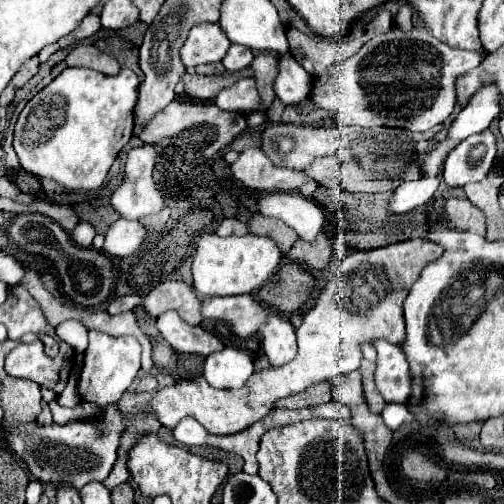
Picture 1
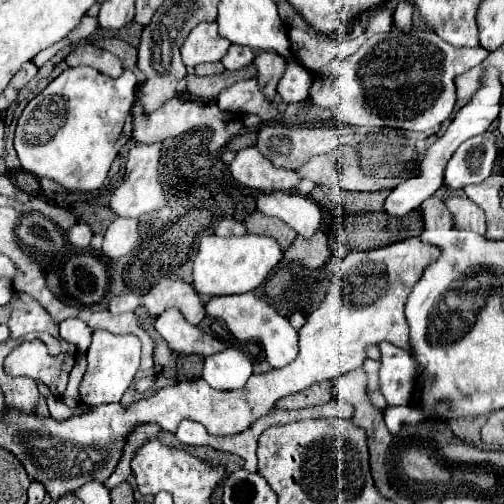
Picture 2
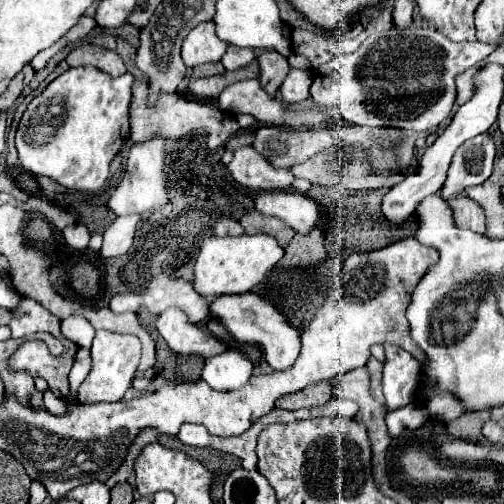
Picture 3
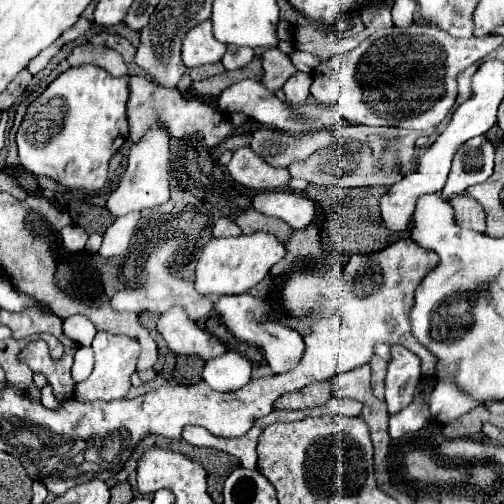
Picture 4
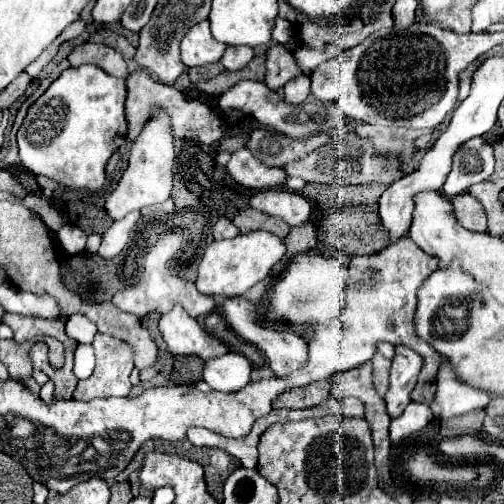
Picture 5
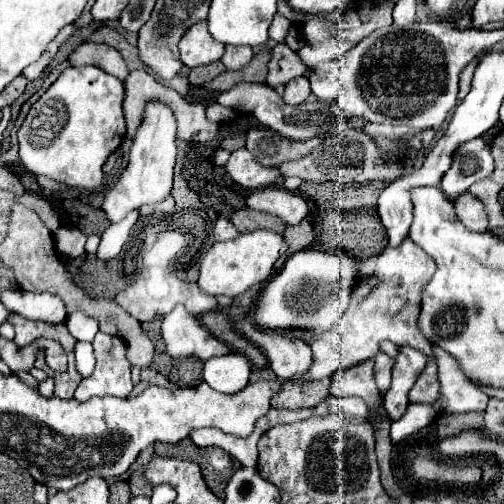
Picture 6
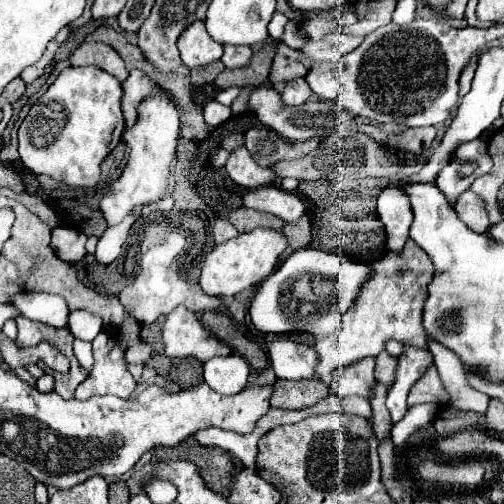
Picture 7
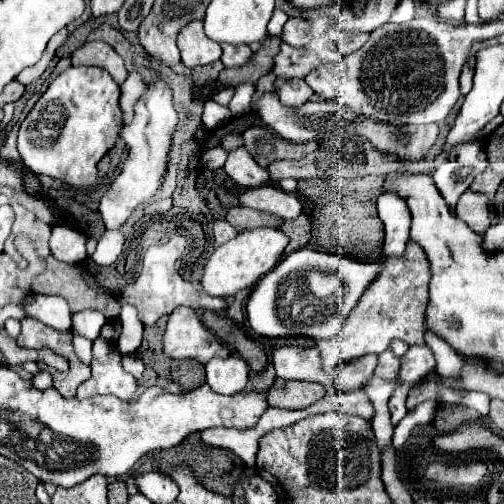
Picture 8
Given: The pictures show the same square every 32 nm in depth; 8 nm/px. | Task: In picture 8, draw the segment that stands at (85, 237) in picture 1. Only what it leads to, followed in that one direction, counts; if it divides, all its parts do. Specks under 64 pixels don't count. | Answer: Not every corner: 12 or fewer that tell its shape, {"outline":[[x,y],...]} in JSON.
{"outline":[[56,224],[50,250],[56,260],[82,262],[86,236]]}

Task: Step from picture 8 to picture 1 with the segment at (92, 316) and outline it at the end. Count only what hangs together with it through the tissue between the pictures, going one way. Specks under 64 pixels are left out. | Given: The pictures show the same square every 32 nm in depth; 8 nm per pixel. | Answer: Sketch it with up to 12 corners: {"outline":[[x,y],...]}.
{"outline":[[68,320],[56,328],[78,356],[88,346],[88,330],[82,322]]}

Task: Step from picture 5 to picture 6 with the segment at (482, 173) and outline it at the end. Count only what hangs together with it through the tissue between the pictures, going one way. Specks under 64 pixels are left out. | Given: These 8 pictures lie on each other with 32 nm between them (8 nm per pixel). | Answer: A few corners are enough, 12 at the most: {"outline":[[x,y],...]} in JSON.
{"outline":[[468,140],[442,178],[448,200],[464,194],[494,168],[490,146]]}

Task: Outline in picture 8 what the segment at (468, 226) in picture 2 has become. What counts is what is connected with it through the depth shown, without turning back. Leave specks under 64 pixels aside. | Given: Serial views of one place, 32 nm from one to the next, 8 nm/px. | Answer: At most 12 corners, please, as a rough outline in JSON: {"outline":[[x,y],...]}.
{"outline":[[466,190],[456,216],[474,232],[492,224],[488,198]]}

